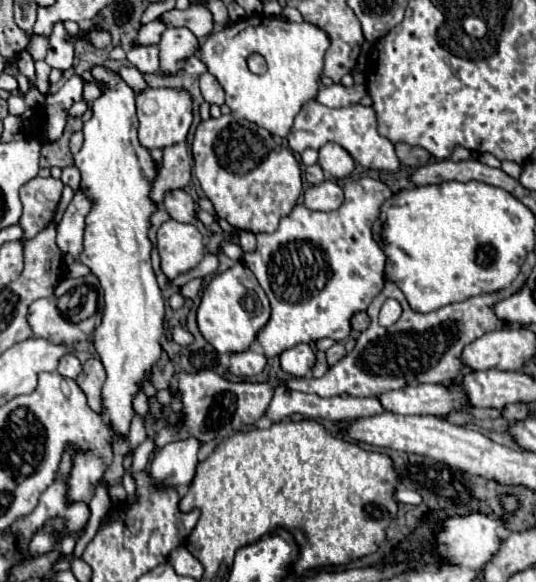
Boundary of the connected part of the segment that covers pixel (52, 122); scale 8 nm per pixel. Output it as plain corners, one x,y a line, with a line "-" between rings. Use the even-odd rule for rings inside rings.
45,115
45,135
49,141
57,141
63,133
67,115

